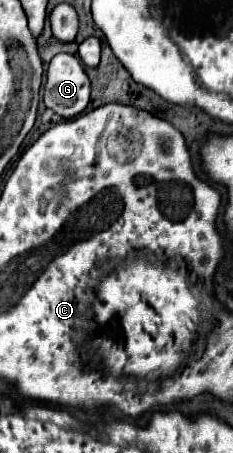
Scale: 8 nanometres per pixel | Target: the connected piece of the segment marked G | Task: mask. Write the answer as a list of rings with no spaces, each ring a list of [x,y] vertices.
[[[58,53],[46,71],[44,105],[64,119],[80,115],[90,101],[90,79],[78,57]]]

